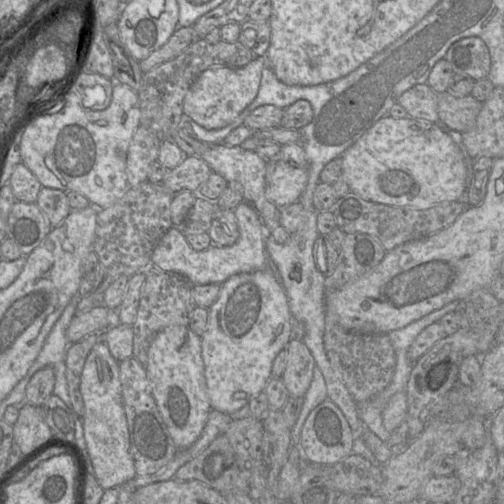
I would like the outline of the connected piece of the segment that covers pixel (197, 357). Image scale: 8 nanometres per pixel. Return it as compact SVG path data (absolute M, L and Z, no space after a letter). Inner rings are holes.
M187 326L159 332L148 349L145 367L152 395L178 450L189 448L202 433L212 410L207 393L201 337Z

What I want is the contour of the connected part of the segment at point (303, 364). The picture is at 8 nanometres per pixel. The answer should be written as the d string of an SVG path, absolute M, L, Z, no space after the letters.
M291 339L282 380L289 396L304 398L313 379L315 359L302 340Z

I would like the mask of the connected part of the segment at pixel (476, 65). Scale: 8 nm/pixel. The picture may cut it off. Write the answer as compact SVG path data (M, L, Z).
M465 37L449 48L445 58L455 74L469 76L474 80L488 78L491 68L489 49L479 37Z

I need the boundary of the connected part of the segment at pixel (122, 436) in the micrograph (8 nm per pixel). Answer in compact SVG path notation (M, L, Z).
M101 340L90 351L81 374L80 391L84 401L83 429L87 451L100 486L119 488L136 476L130 437L122 402L119 362Z

